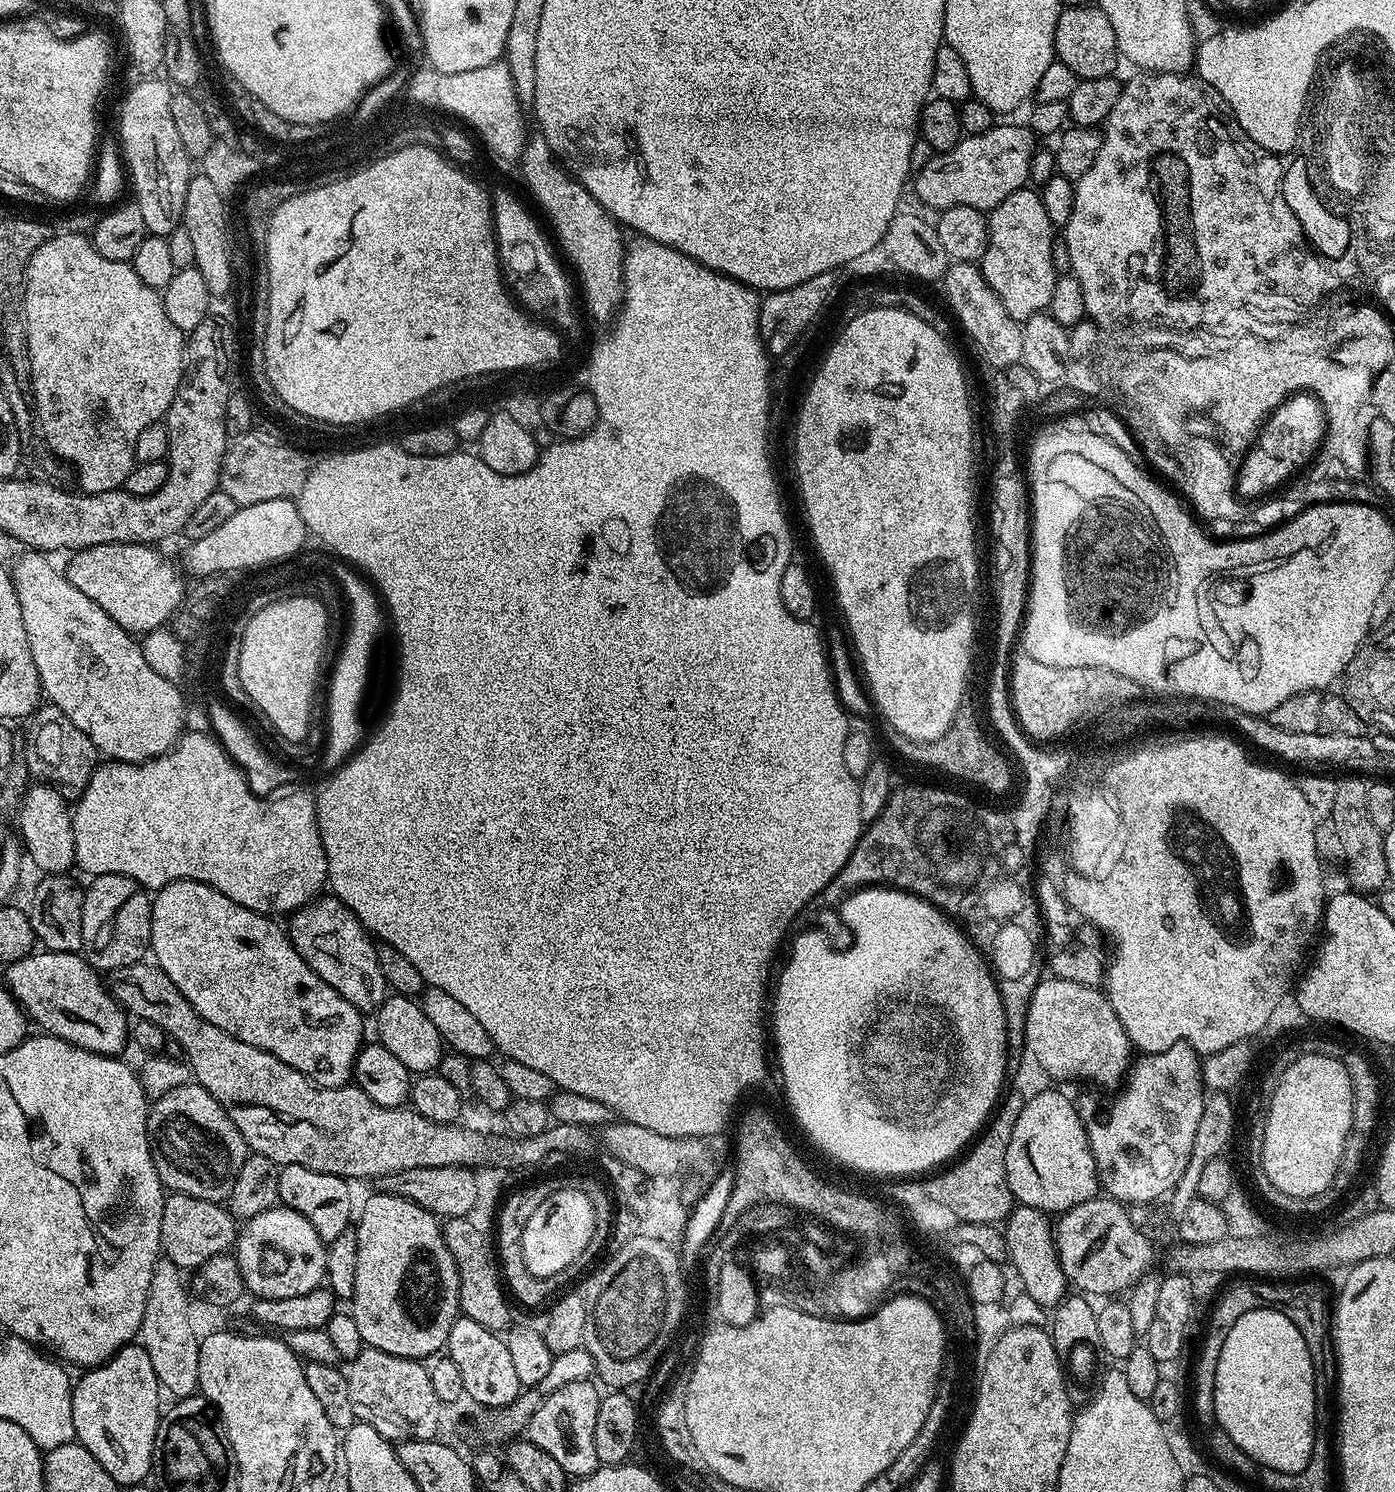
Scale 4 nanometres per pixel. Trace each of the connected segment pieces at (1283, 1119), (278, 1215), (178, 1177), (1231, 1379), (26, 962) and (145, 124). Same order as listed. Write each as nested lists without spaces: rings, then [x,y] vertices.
[[[1299,1056],[1282,1074],[1269,1103],[1265,1122],[1264,1168],[1274,1188],[1283,1194],[1310,1198],[1333,1187],[1348,1141],[1348,1076],[1332,1060],[1302,1060]]]
[[[275,1206],[243,1221],[236,1233],[234,1255],[245,1289],[256,1298],[298,1298],[326,1280],[326,1245],[318,1230],[293,1208]]]
[[[195,1082],[170,1090],[170,1094],[166,1094],[149,1107],[148,1141],[150,1154],[154,1158],[154,1170],[158,1170],[158,1178],[164,1183],[165,1189],[217,1202],[227,1201],[235,1179],[238,1178],[238,1172],[250,1153],[248,1143],[244,1141],[242,1134],[238,1134],[238,1126],[230,1122],[226,1110],[222,1110],[216,1099]]]
[[[1261,1306],[1242,1314],[1230,1326],[1226,1342],[1218,1354],[1218,1366],[1210,1387],[1215,1423],[1233,1439],[1238,1447],[1257,1465],[1273,1468],[1276,1474],[1299,1473],[1306,1469],[1314,1448],[1316,1430],[1316,1396],[1314,1362],[1302,1338],[1300,1328],[1276,1308]]]
[[[33,950],[26,958],[7,965],[3,969],[4,980],[9,992],[23,1007],[29,1021],[36,1024],[41,1033],[57,1036],[60,1040],[70,1042],[87,1052],[99,1056],[121,1055],[120,1051],[130,1044],[130,1016],[120,1007],[101,973],[88,963],[83,955],[75,952],[49,952]]]
[[[144,78],[128,92],[124,105],[120,108],[120,132],[118,139],[122,145],[122,155],[130,177],[130,188],[136,191],[134,203],[142,210],[142,219],[149,233],[168,237],[181,227],[186,202],[186,186],[190,179],[188,163],[190,157],[178,138],[177,127],[170,114],[173,89],[164,78]]]

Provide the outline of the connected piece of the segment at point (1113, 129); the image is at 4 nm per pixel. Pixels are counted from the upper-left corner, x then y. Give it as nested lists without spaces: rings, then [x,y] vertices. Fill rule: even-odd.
[[[1146,72],[1133,80],[1124,80],[1118,103],[1110,110],[1102,125],[1102,146],[1092,159],[1090,170],[1075,181],[1074,210],[1070,222],[1062,229],[1067,249],[1070,250],[1071,275],[1082,282],[1082,295],[1086,298],[1087,319],[1108,330],[1115,324],[1124,324],[1127,320],[1137,320],[1140,326],[1152,326],[1159,322],[1165,328],[1183,330],[1206,330],[1210,322],[1220,320],[1225,314],[1236,314],[1241,310],[1251,310],[1256,314],[1277,314],[1276,312],[1308,312],[1319,300],[1324,300],[1335,288],[1343,286],[1347,280],[1356,276],[1356,268],[1348,258],[1332,259],[1317,254],[1305,239],[1302,226],[1295,217],[1281,188],[1281,167],[1279,158],[1267,152],[1258,142],[1254,142],[1242,130],[1234,118],[1230,106],[1205,80],[1195,74],[1178,72]]]

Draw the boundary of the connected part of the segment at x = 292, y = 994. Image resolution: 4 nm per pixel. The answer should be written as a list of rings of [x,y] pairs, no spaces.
[[[175,880],[170,882],[165,888],[159,889],[151,897],[151,902],[152,943],[150,952],[151,955],[156,955],[154,963],[170,978],[170,982],[174,982],[174,986],[178,986],[178,990],[182,990],[186,1002],[190,1002],[190,1006],[194,1006],[194,1010],[198,1015],[206,1018],[206,1022],[218,1026],[218,1030],[226,1030],[226,1034],[230,1034],[250,1046],[258,1046],[262,1050],[274,1054],[274,1058],[286,1062],[286,1066],[298,1070],[307,1080],[319,1084],[321,1088],[342,1088],[353,1079],[352,1068],[356,1064],[356,1056],[360,1053],[360,1049],[366,1040],[366,1037],[364,1037],[365,1017],[360,1009],[350,1002],[346,1002],[346,998],[342,998],[342,994],[338,994],[338,990],[334,990],[326,982],[322,982],[320,975],[317,972],[312,972],[310,966],[306,966],[306,962],[298,954],[298,950],[294,950],[287,931],[281,925],[279,928],[272,921],[275,919],[271,915],[250,910],[246,906],[226,898],[226,894],[222,894],[208,884],[203,884],[197,880]]]

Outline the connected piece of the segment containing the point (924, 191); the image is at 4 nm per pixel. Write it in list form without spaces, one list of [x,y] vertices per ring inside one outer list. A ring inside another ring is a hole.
[[[997,123],[984,132],[965,135],[950,151],[937,152],[919,165],[914,176],[916,196],[926,207],[943,210],[953,208],[957,204],[958,206],[974,206],[981,210],[991,210],[1010,194],[1014,194],[1014,190],[1023,188],[1029,183],[1030,158],[1036,153],[1038,147],[1036,133],[1023,123],[1020,123],[1021,125],[999,124]]]

